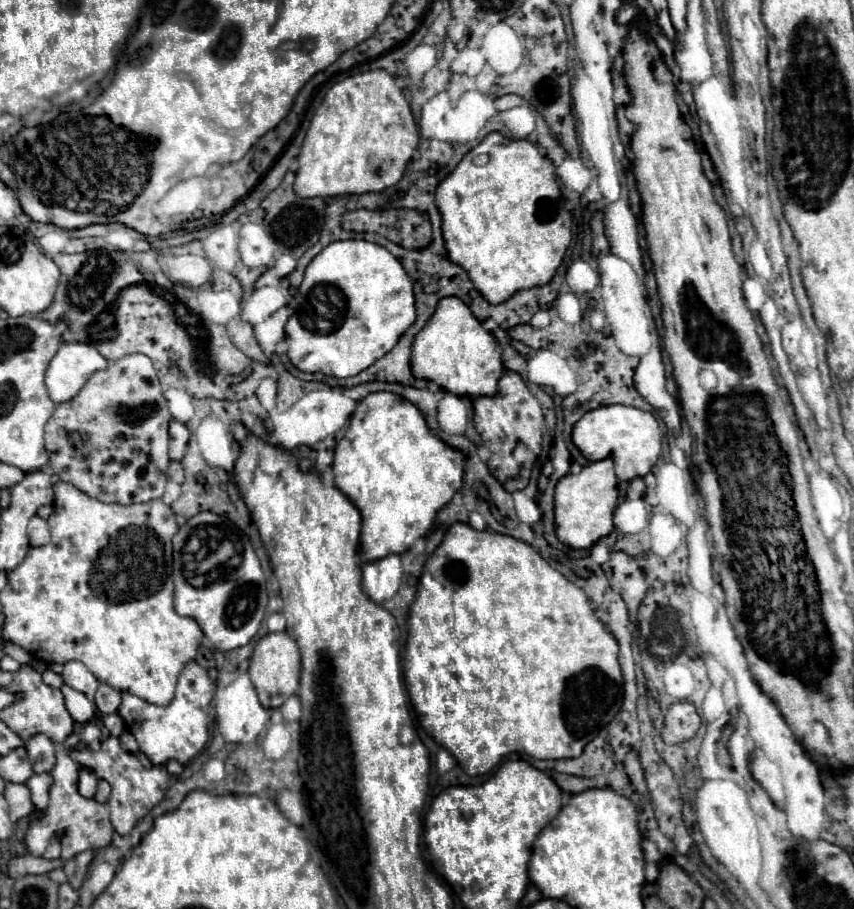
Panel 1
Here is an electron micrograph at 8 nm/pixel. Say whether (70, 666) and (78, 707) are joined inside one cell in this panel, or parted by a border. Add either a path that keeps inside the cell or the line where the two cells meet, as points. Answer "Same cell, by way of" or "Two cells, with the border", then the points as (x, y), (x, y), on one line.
Two cells, with the border (64, 684), (69, 685), (69, 687), (72, 687), (73, 689), (75, 689), (75, 691), (80, 691), (82, 694), (85, 694), (90, 700), (94, 700)

